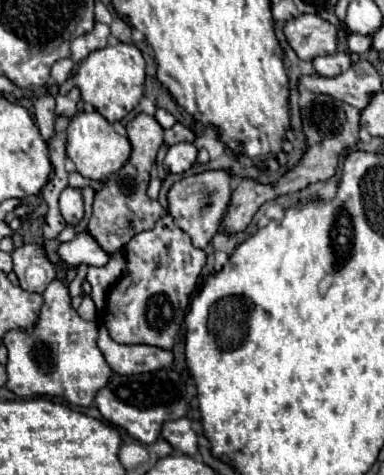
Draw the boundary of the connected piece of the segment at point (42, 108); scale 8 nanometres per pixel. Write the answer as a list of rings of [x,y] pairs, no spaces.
[[[41,96],[41,98],[35,100],[35,122],[39,126],[43,140],[47,140],[47,138],[51,138],[51,134],[55,134],[53,110],[55,110],[55,98],[53,96]]]

